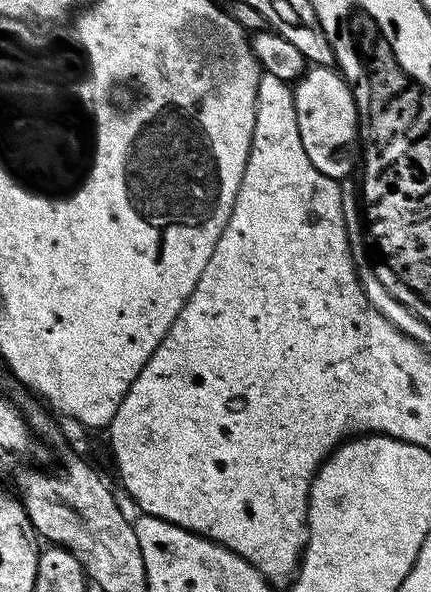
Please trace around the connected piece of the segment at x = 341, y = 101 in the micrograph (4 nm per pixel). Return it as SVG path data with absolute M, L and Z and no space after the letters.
M310 66L298 79L293 87L293 104L295 105L295 117L297 118L297 128L299 137L303 145L303 153L307 153L307 161L319 169L319 173L326 175L328 179L341 181L341 178L349 171L349 166L354 166L355 151L353 155L353 143L358 142L357 133L357 110L351 89L341 78L340 74L332 66L318 67Z

